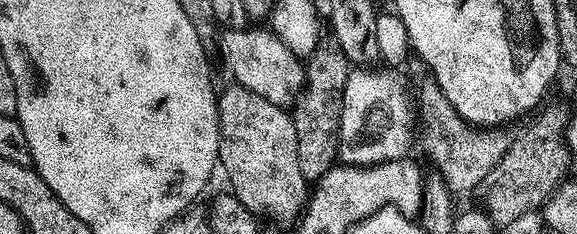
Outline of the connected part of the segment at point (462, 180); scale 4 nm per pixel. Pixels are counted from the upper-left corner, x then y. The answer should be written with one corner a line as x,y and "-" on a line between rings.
428,78
420,88
418,96
418,144
424,147
428,160
440,171
439,179
448,191
453,194
468,192
471,188
479,189
483,185
486,174
498,166
502,154
508,149
509,133
499,127
492,126
481,130
477,125
469,123
460,116
458,110
450,104
444,91
436,85
436,81

